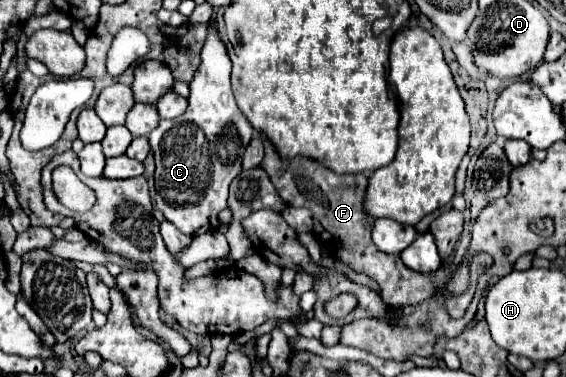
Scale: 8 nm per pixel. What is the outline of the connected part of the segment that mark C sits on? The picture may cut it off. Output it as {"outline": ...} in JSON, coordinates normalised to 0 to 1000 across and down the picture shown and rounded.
{"outline":[[[376,64],[366,74],[366,106],[355,127],[355,170],[345,186],[345,202],[334,223],[334,281],[320,313],[306,318],[284,318],[277,329],[277,345],[263,355],[267,403],[274,414],[274,546],[288,562],[292,584],[309,594],[320,615],[330,626],[348,626],[366,610],[380,610],[387,599],[383,568],[401,552],[401,504],[408,477],[426,456],[426,414],[433,387],[440,387],[447,366],[447,334],[443,324],[426,302],[412,244],[408,244],[408,159],[401,143],[401,127],[394,106],[387,101],[387,85]]]}

